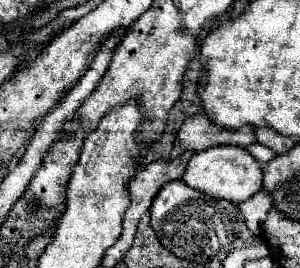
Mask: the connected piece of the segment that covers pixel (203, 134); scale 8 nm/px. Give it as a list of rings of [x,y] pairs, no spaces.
[[[199,113],[193,117],[187,117],[177,133],[177,143],[183,151],[203,151],[217,145],[239,145],[247,147],[255,143],[253,139],[253,127],[241,127],[237,131],[225,131],[221,127],[215,127],[209,123],[209,119]]]

